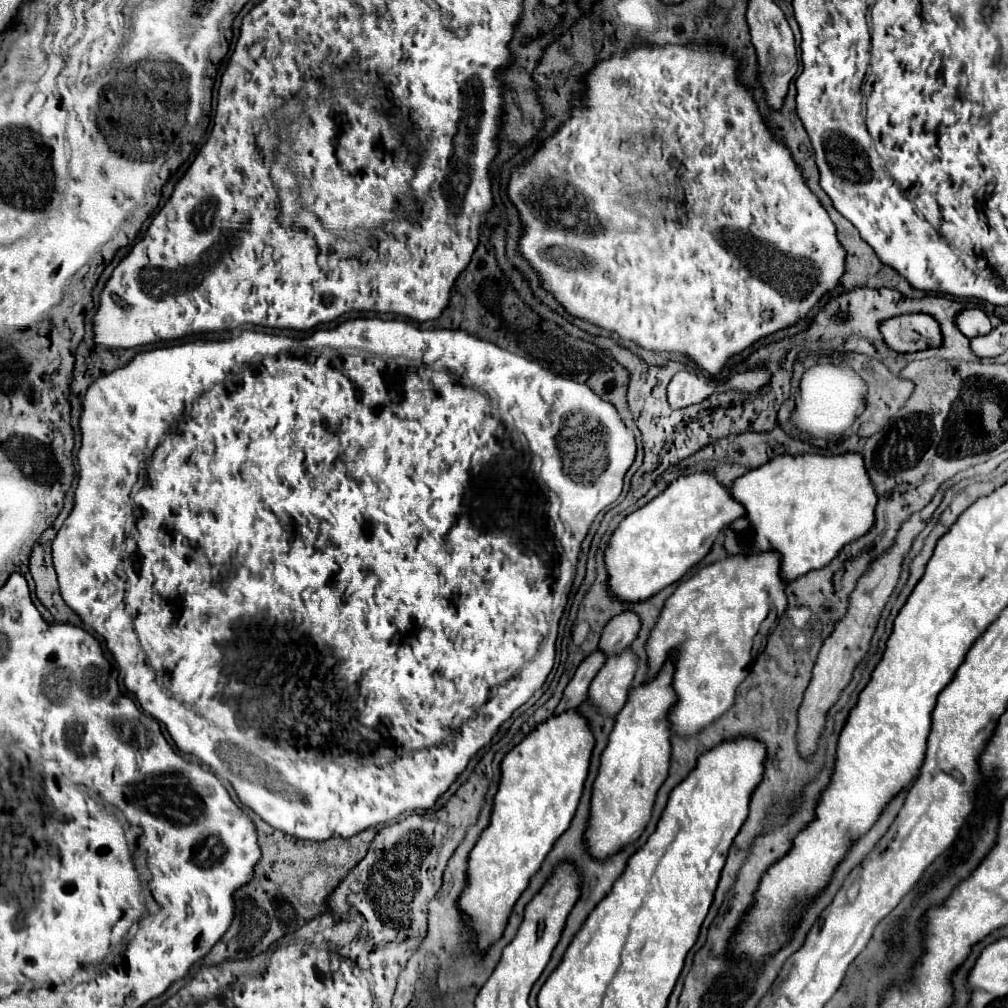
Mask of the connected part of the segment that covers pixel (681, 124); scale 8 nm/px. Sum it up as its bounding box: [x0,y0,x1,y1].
[509,45,845,375]

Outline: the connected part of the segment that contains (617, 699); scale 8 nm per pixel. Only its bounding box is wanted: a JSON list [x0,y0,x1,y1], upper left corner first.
[589,647,637,717]

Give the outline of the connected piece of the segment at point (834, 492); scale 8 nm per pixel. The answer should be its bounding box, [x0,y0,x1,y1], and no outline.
[721,453,877,581]

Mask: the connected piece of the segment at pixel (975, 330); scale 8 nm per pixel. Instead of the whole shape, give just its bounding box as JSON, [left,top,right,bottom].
[955,309,991,339]

